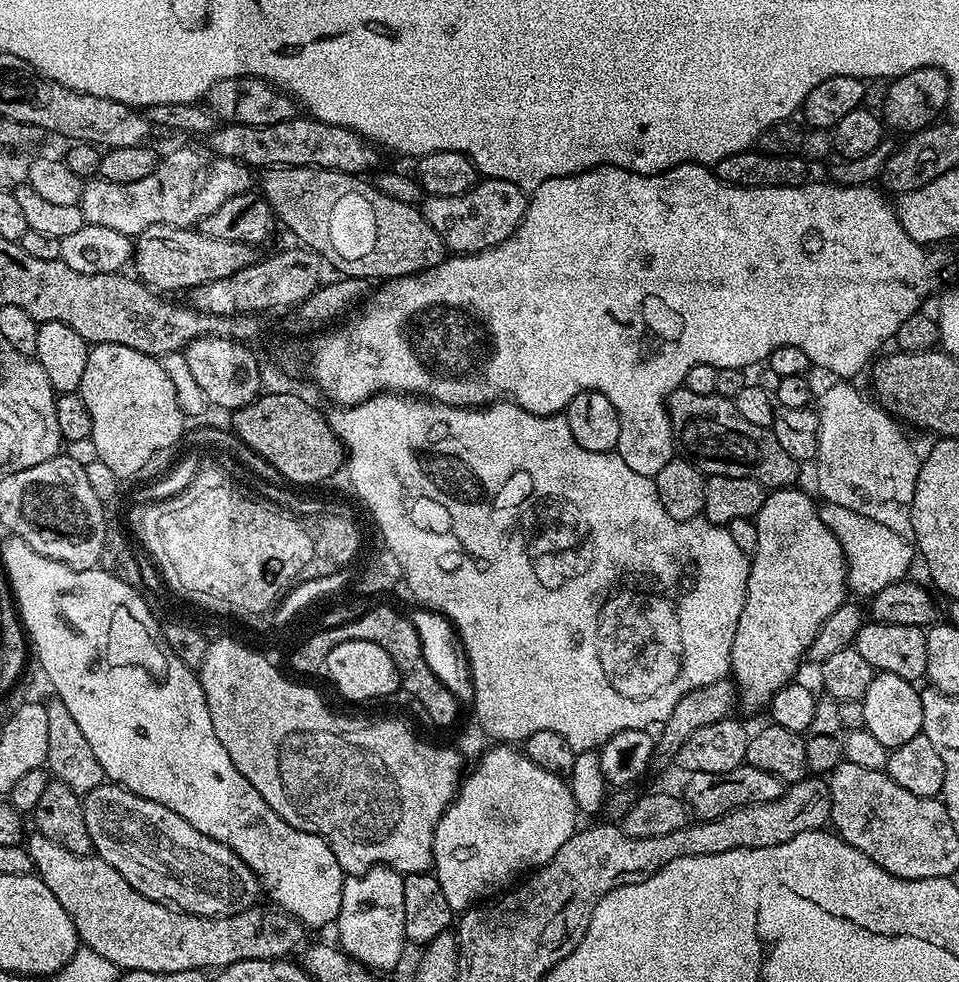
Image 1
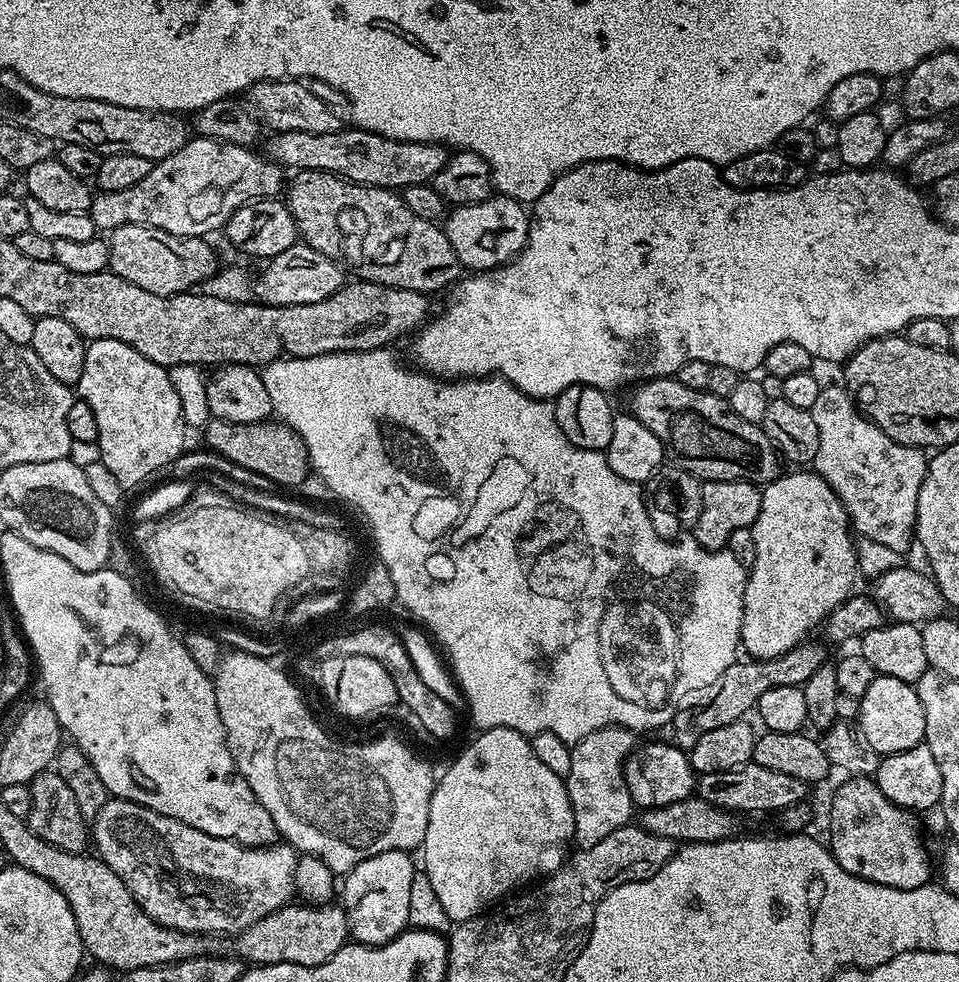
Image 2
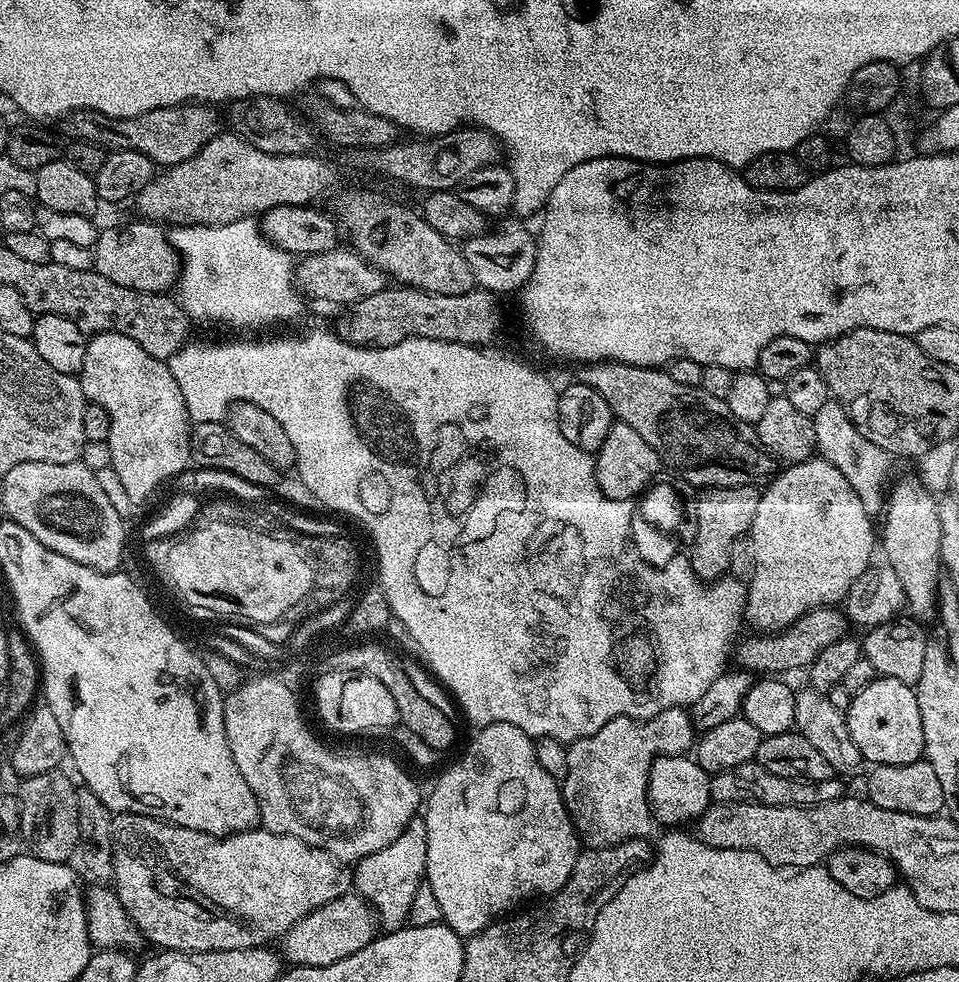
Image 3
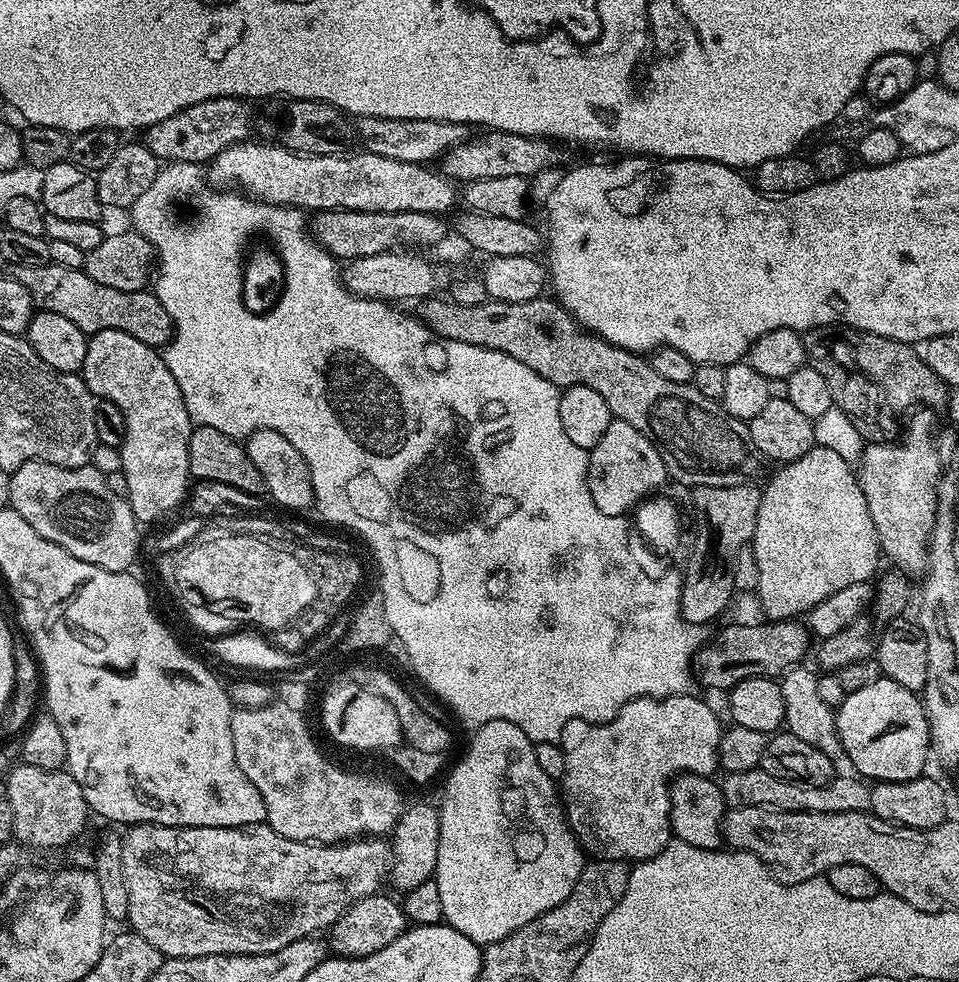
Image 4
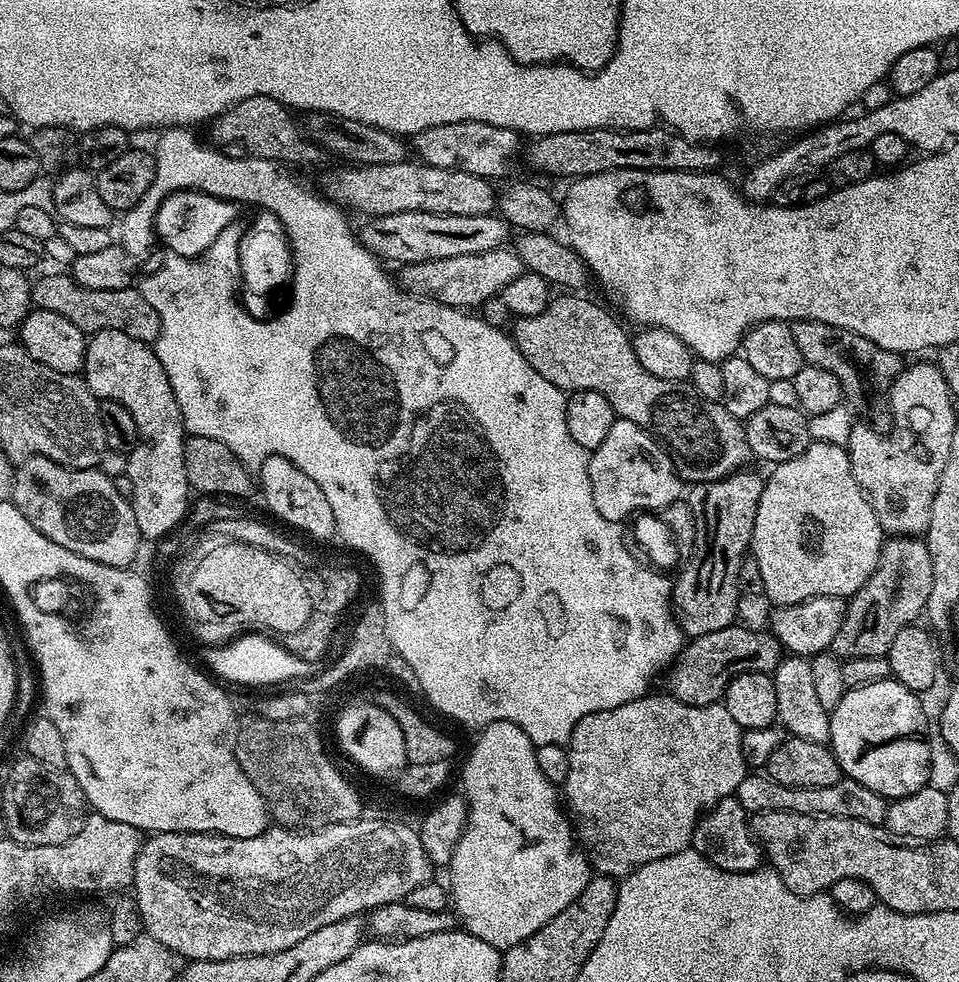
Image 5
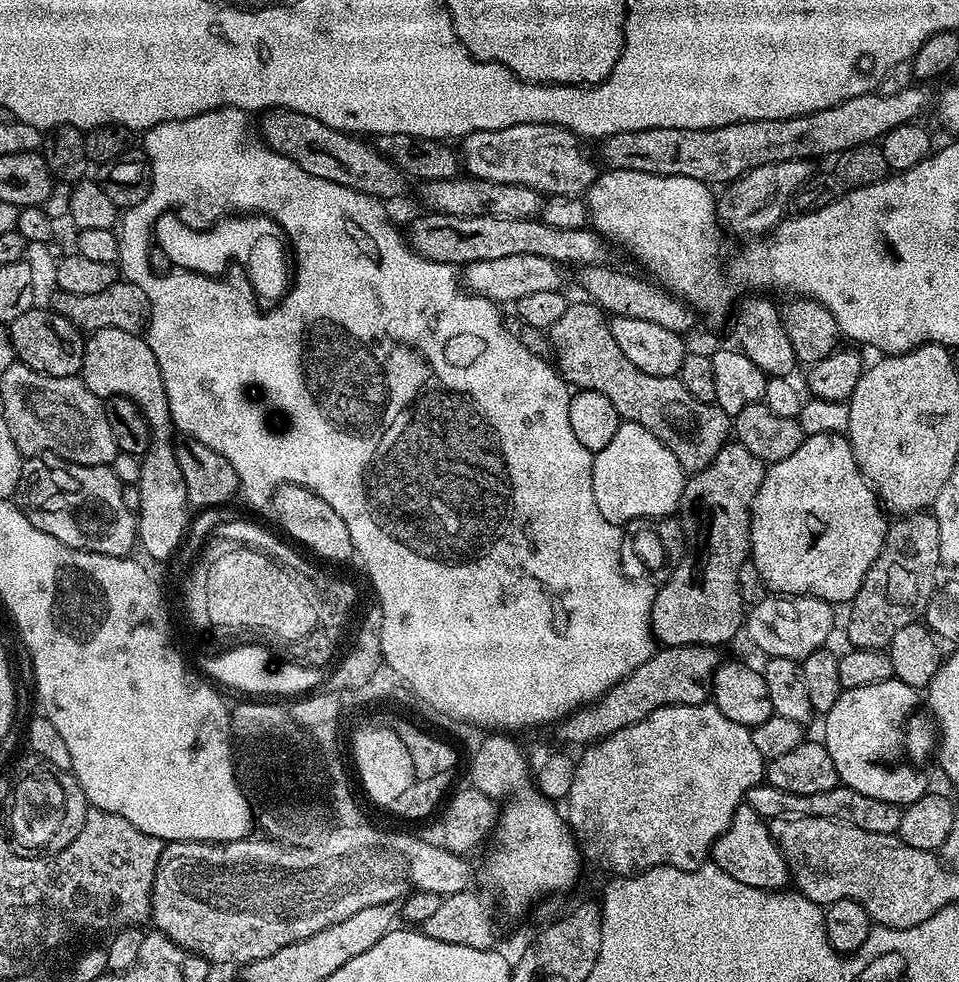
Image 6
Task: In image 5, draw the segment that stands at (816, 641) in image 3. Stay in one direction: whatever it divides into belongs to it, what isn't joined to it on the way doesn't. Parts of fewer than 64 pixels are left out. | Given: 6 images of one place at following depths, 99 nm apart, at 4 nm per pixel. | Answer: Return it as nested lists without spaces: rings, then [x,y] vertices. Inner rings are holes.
[[[740,627],[713,630],[710,634],[691,637],[667,669],[667,695],[690,706],[710,706],[723,697],[726,686],[738,678],[738,674],[775,672],[782,659],[782,649],[776,637],[768,630],[755,632],[752,628]]]

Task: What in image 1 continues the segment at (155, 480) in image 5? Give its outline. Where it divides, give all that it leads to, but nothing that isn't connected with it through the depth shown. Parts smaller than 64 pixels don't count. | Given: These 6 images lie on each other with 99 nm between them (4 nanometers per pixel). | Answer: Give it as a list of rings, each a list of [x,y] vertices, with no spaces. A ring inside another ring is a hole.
[[[97,344],[89,347],[79,394],[86,402],[86,410],[90,410],[92,440],[97,451],[97,460],[106,462],[106,466],[110,466],[110,470],[114,470],[121,481],[138,475],[159,452],[174,447],[185,435],[186,417],[180,411],[174,382],[170,382],[163,363],[155,356],[130,350],[130,346]]]

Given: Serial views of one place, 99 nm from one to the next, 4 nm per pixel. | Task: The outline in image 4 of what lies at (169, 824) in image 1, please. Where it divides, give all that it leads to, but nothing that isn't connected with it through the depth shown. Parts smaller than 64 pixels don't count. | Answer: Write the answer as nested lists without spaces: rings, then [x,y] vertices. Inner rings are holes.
[[[267,823],[253,824],[250,828],[171,828],[161,824],[133,824],[122,836],[122,870],[126,874],[126,890],[130,894],[130,910],[127,923],[131,931],[137,932],[150,946],[160,951],[164,958],[213,956],[214,954],[262,954],[282,950],[290,942],[298,942],[307,936],[316,936],[331,928],[332,923],[356,900],[363,896],[374,896],[389,879],[392,870],[392,846],[387,839],[378,836],[346,840],[342,844],[318,844],[306,840],[282,838]]]

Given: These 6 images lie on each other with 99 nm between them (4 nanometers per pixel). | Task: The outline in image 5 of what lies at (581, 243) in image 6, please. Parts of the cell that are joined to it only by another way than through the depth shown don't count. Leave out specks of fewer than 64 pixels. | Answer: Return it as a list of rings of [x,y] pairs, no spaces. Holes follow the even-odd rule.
[[[403,212],[374,216],[358,228],[358,239],[381,261],[393,260],[396,266],[430,262],[438,258],[458,258],[458,254],[482,254],[486,250],[503,248],[509,243],[510,225],[499,214],[491,216],[459,216],[458,214],[430,214]]]

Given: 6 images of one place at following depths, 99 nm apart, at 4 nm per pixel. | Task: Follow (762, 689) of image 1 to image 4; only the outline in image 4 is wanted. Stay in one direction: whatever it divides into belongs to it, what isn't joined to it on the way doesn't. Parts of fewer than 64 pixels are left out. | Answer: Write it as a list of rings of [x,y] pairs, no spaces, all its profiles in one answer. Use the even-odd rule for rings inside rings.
[[[814,446],[809,452],[802,454],[802,458],[787,461],[777,468],[780,469],[773,474],[772,481],[766,486],[763,485],[758,506],[758,522],[750,545],[754,550],[754,558],[758,558],[758,586],[755,595],[760,596],[760,608],[768,615],[765,617],[769,621],[803,617],[811,608],[818,606],[822,598],[830,598],[830,594],[838,594],[838,590],[846,590],[846,586],[854,586],[854,582],[871,581],[877,575],[876,567],[879,566],[880,560],[882,561],[878,534],[874,530],[874,522],[870,518],[870,510],[866,506],[866,498],[860,489],[860,481],[853,465],[847,464],[839,454],[834,454],[834,450]]]

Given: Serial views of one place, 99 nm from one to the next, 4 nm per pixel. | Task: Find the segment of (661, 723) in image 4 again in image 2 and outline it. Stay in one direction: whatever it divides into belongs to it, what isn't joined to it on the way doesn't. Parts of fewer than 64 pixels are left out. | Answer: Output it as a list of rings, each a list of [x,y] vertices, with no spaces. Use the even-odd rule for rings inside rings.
[[[599,728],[594,734],[586,734],[577,744],[571,745],[572,757],[570,758],[570,774],[566,778],[568,786],[568,797],[574,814],[574,840],[580,848],[589,848],[606,834],[614,834],[614,830],[629,827],[628,820],[634,816],[634,805],[630,798],[630,790],[626,786],[624,777],[624,763],[627,762],[629,754],[638,747],[637,733],[631,732],[629,728]]]

